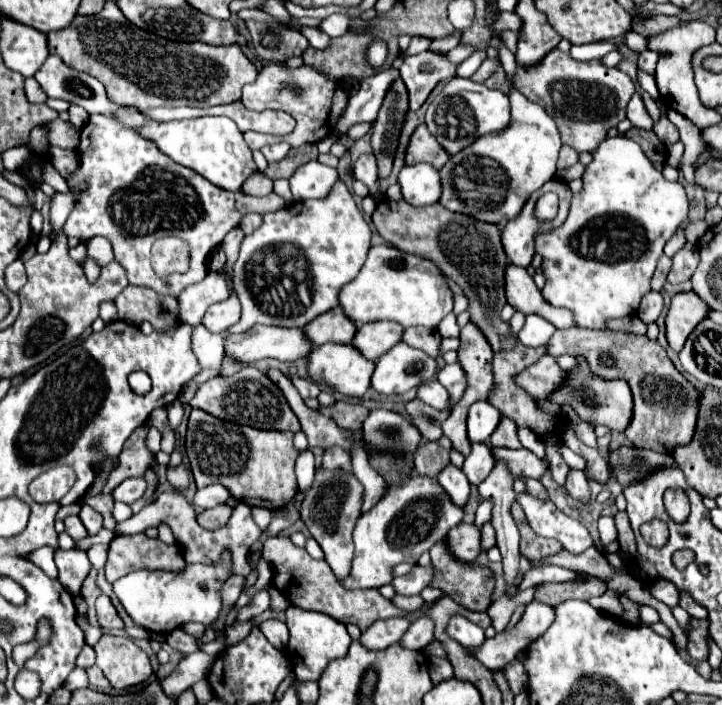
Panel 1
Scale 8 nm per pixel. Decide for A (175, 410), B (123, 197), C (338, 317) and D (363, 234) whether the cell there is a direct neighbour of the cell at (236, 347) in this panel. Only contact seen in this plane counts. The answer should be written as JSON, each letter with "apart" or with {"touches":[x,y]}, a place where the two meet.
{"A":"apart","B":"apart","C":{"touches":[307,337]},"D":{"touches":[254,326]}}

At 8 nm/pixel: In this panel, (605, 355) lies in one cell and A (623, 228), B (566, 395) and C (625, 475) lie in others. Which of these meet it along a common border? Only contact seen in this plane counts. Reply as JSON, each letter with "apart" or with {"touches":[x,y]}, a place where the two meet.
{"A":{"touches":[589,328]},"B":{"touches":[612,379]},"C":{"touches":[650,449]}}

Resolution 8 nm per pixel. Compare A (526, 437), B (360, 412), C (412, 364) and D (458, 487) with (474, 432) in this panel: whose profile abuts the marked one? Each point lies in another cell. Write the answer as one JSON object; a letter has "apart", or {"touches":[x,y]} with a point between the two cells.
{"A":"apart","B":"apart","C":"apart","D":"apart"}

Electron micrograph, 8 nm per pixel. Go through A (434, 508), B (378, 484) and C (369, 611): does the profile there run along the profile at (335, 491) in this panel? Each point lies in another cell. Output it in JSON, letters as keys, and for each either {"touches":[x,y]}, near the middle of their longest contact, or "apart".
{"A":{"touches":[353,549]},"B":{"touches":[363,490]},"C":{"touches":[331,569]}}

